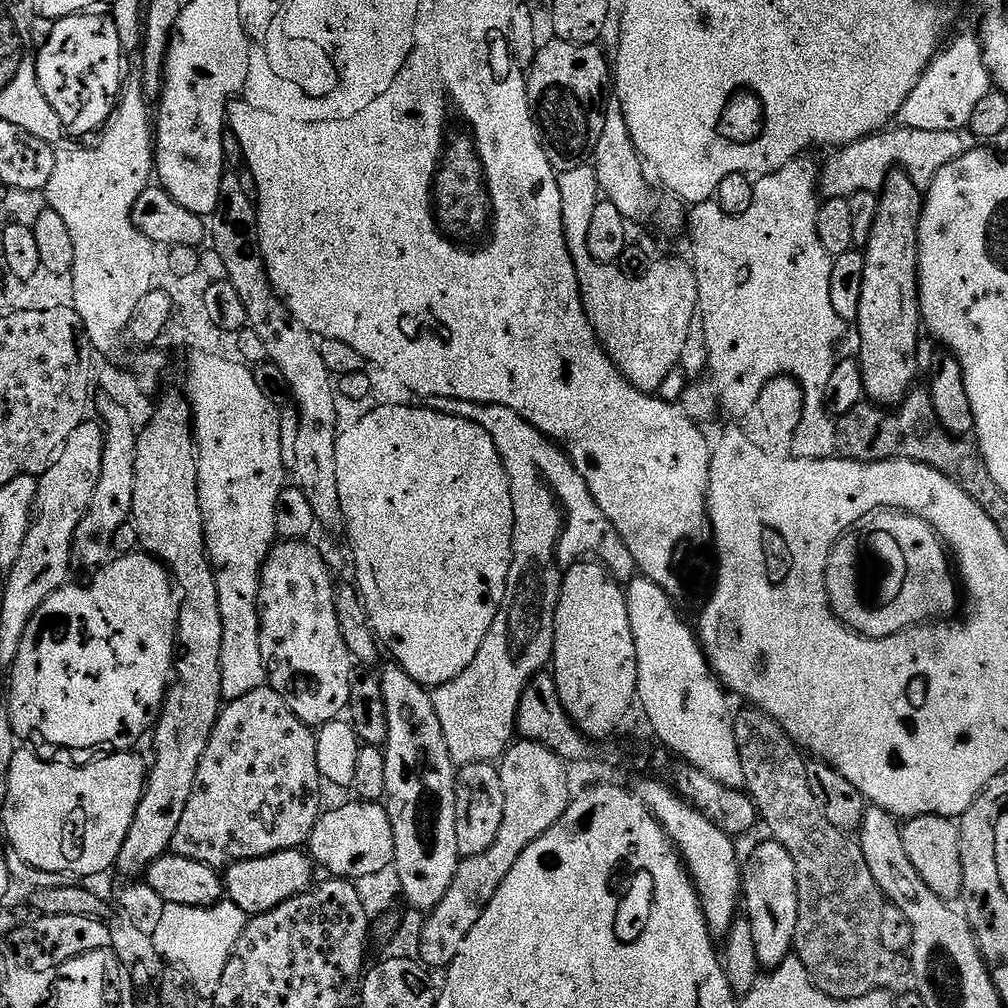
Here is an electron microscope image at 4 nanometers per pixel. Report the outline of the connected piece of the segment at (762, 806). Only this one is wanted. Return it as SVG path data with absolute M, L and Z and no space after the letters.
M755 706L734 716L734 734L738 742L738 754L742 758L742 770L746 773L746 791L756 804L761 821L768 823L774 839L790 850L794 866L798 870L798 926L796 927L795 955L806 966L812 980L830 998L853 1000L877 991L880 979L886 976L886 953L882 946L882 914L886 897L874 882L870 866L866 866L866 854L862 854L859 839L838 830L838 826L826 818L820 797L810 790L808 764L801 749L796 747L786 730L774 717Z

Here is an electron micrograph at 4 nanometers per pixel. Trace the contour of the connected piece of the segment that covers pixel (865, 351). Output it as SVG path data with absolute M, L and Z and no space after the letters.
M903 170L891 172L886 178L884 188L879 192L878 214L874 218L874 226L870 232L869 242L863 249L864 261L866 262L866 274L862 282L862 306L858 310L858 318L855 323L860 327L860 369L862 370L862 382L864 383L864 395L871 403L877 406L899 406L907 399L912 391L916 380L916 347L920 344L920 332L922 333L922 317L920 314L920 219L924 210L925 193L913 182L912 177Z

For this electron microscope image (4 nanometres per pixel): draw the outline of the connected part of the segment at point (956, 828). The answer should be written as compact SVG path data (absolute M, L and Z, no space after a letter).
M914 816L903 821L900 833L902 834L902 846L906 846L906 854L910 862L914 862L914 870L938 894L938 898L949 902L959 901L964 894L964 870L962 868L962 834L960 825L955 819L947 816Z

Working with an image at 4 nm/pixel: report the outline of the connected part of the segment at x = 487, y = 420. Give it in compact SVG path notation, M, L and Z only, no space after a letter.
M427 397L426 406L438 414L461 416L473 420L498 446L498 454L506 466L510 478L510 494L514 502L514 538L512 539L512 565L508 575L508 589L504 607L500 609L494 626L486 634L474 662L458 678L440 684L432 692L434 710L438 710L438 722L446 734L450 754L457 765L487 764L496 762L512 747L518 727L516 719L524 692L536 676L552 664L552 645L554 643L554 609L560 587L564 585L564 575L575 564L592 557L603 563L613 576L627 582L637 575L636 562L628 549L628 543L616 532L611 521L602 512L592 496L582 474L578 472L572 459L556 441L544 436L526 418L506 406L475 404L458 398Z

